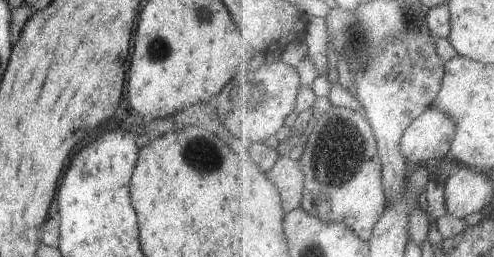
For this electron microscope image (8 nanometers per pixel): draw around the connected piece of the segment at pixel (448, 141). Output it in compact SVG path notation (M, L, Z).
M433 106L407 129L401 148L412 165L434 163L451 155L457 133L454 119Z

